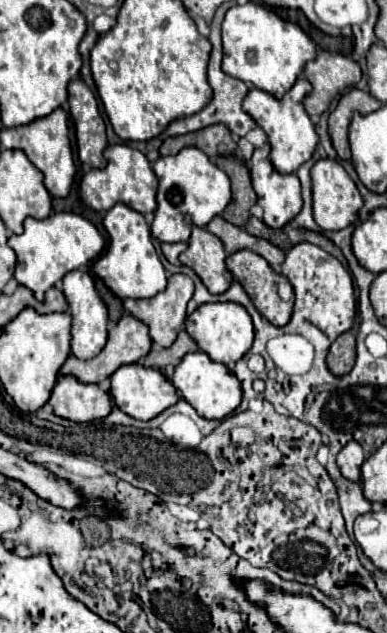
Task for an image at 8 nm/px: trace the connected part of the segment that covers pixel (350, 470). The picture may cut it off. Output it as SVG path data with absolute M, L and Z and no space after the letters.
M349 441L337 455L337 465L343 473L343 477L351 479L351 481L359 481L361 477L361 465L363 465L365 457L363 457L363 449L357 441Z

